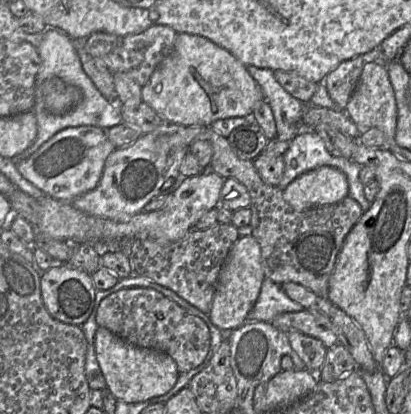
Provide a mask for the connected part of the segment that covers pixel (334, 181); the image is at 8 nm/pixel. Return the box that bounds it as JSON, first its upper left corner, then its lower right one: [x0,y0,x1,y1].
[284,166,349,212]

